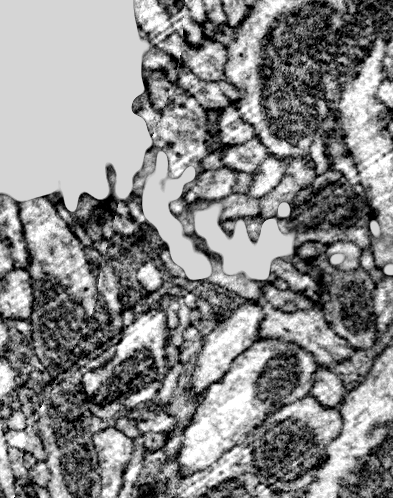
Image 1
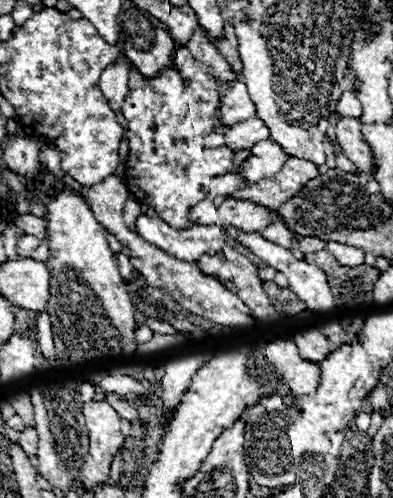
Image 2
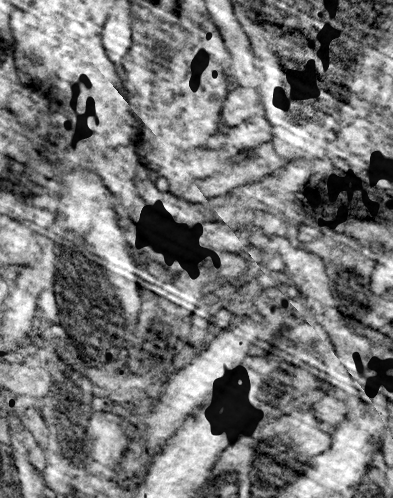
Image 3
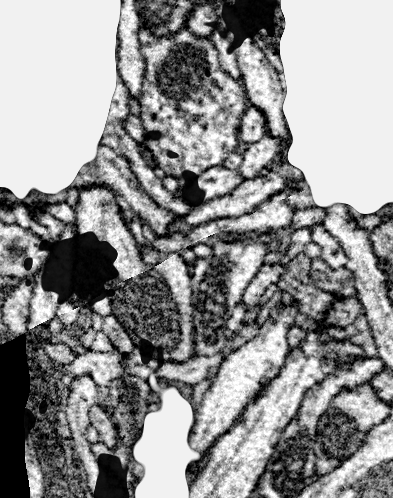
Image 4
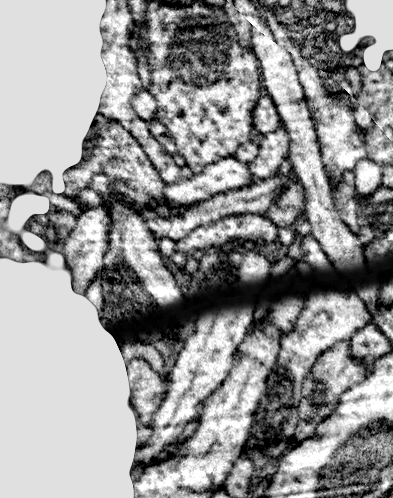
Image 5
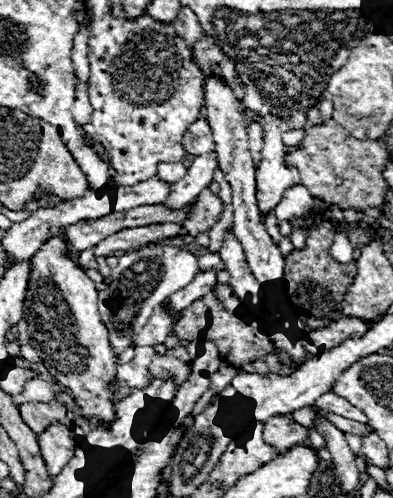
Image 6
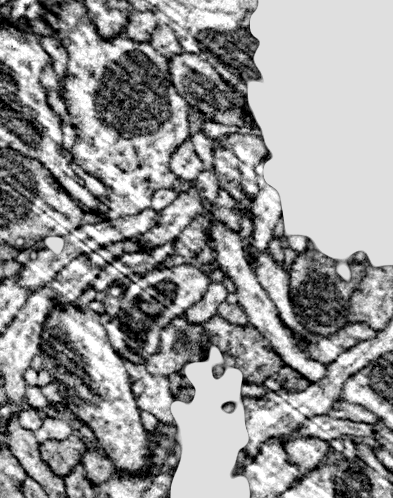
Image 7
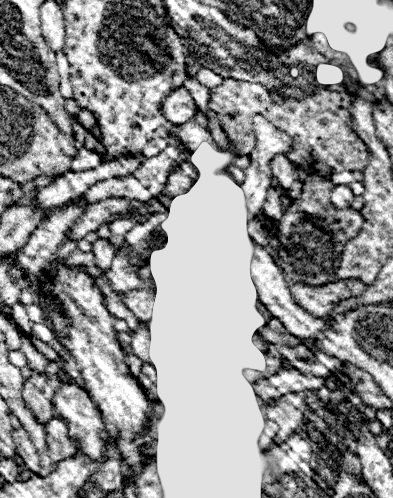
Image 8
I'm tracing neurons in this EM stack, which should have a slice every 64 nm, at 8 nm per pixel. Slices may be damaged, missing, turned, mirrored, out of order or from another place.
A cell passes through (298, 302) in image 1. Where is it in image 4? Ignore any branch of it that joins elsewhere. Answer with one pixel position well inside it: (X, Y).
(342, 282)

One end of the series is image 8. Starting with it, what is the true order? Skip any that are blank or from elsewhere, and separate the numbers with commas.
8, 7, 6, 5, 4, 3, 2, 1

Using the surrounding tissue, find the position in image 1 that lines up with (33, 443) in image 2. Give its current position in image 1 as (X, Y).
(48, 479)

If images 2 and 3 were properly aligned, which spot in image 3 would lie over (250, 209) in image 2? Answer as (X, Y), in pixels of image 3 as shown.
(252, 207)

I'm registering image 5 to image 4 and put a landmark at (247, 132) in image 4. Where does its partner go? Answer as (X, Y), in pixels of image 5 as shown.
(266, 119)

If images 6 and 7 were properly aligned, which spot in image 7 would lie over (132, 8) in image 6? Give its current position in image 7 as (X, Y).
(111, 39)

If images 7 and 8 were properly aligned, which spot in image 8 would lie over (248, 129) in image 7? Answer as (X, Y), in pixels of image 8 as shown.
(248, 79)

